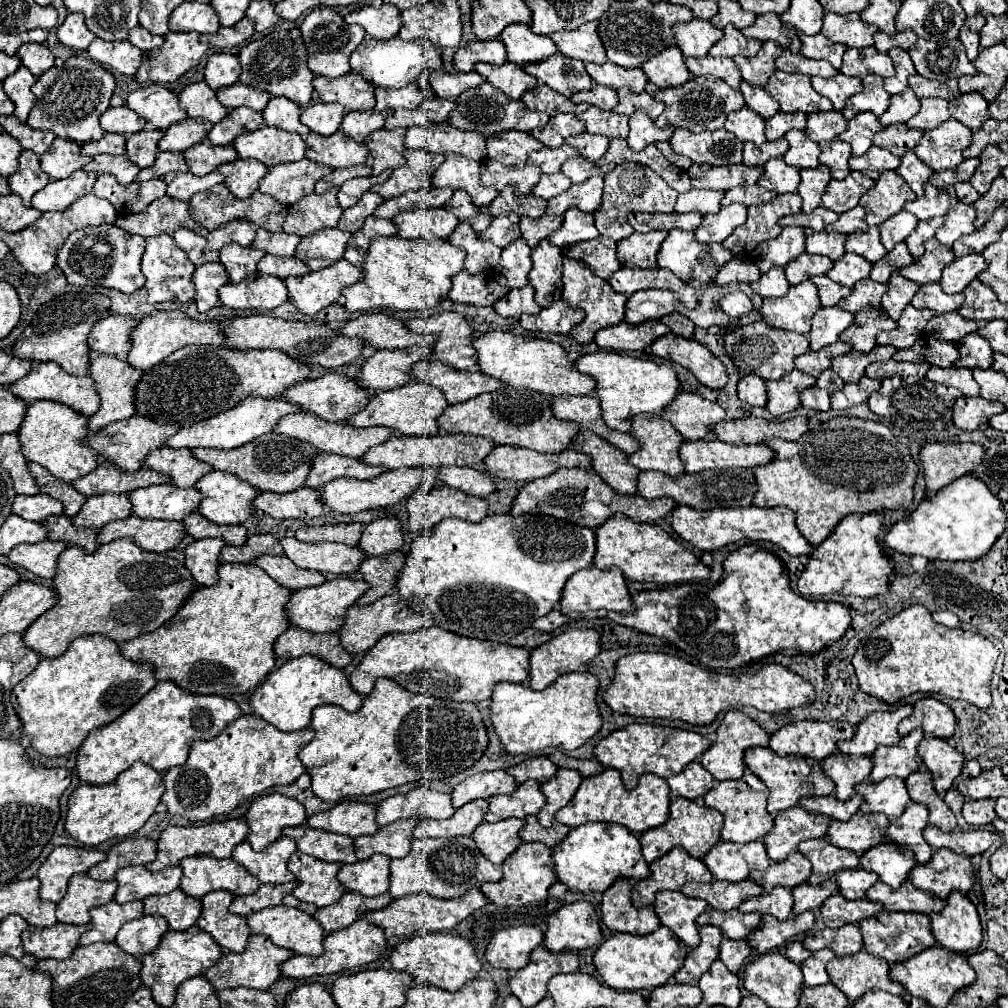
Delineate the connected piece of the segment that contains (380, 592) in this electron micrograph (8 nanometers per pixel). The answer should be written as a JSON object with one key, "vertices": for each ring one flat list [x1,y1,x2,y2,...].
{"vertices":[[392,552,388,556,378,556,378,558,364,558,358,572,362,574,364,582,368,584,368,590,364,596,356,600,358,606,366,606,376,602,378,598,386,596,392,592,396,578,404,566,404,554,402,552]]}

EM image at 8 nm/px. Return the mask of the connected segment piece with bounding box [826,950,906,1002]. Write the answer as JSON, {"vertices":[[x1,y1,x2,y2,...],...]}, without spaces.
{"vertices":[[860,950,848,958,834,958,828,962,830,980,846,994,850,1002,856,1002,868,990,884,990,890,994,906,994,902,984,890,980,888,962]]}

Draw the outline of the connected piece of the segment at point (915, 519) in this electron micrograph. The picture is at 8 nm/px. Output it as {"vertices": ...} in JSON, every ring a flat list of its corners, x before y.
{"vertices":[[962,476,952,484,944,486,932,498,924,498,910,516,898,520,888,530,884,544,900,554,924,556,928,560,978,560,992,548,992,544,998,540,1004,528,1006,528,1006,512,1002,510,1002,502,988,490,984,482,976,480,974,476]]}

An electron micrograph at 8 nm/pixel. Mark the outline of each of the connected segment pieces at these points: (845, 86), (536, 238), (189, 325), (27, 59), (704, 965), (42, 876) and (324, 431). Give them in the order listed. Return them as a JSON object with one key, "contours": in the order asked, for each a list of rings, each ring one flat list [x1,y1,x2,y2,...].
{"contours":[[[838,72,832,78,820,78,820,76,812,76,812,86,818,94,826,96,832,100,834,110,842,110,846,98,850,98,852,94,862,90,862,84,858,78,846,76,842,72]],[[522,216,520,218,520,230,522,230,522,238,526,240,526,244,530,248,536,248,536,244,544,238,548,238,552,232,556,232,556,228,560,228,562,224,562,216,540,216,536,220]],[[156,310,148,316,144,316,134,328,132,328,132,350,126,356,126,362,132,364,136,370,148,370,154,364,162,362,168,354,172,354,178,348,190,346,190,344,210,344,210,346,222,346,224,336,222,330,214,322,198,322,188,318,182,310]],[[22,44,16,52,20,62,38,78,42,72,54,66,54,54,44,44]],[[700,926,700,946,690,950,690,954,684,960,684,966,674,974,674,978,680,984,698,986,700,976,712,966,712,962,718,958,722,932,716,926]],[[58,846,50,852,46,862,38,870,40,898,48,902,58,902,66,894,66,884,74,874,88,872,94,864,106,858,104,852,96,848,74,848]],[[294,412,290,416,280,418,274,432,282,434,282,436,288,436,288,438,294,438,294,440,300,440,300,442,306,442,306,444,312,444,320,452,330,452,330,454,350,456,350,458,360,458,364,452,368,452,368,448,378,446,378,444,382,444,390,438,390,428,374,426,374,428,358,430,358,428,346,426,342,422,322,422,320,418,316,420,316,416,312,416,308,412]]]}

